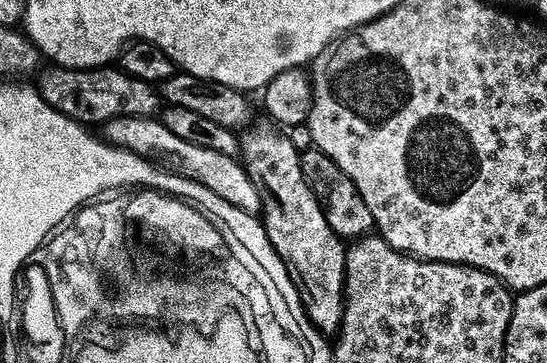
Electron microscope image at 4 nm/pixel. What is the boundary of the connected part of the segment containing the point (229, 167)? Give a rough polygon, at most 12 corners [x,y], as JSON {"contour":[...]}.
{"contour":[[153,117],[113,119],[104,142],[199,182],[251,215],[261,188],[236,158]]}

